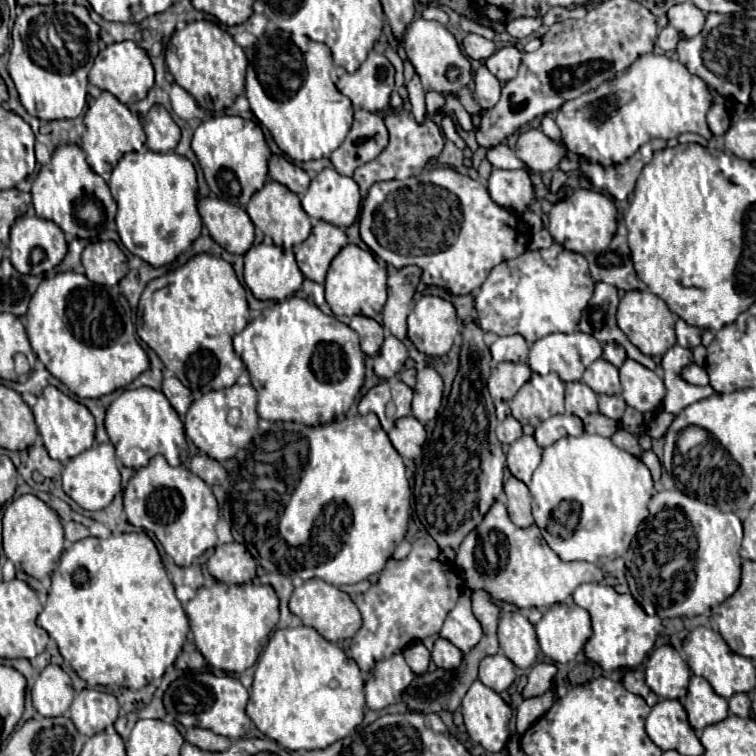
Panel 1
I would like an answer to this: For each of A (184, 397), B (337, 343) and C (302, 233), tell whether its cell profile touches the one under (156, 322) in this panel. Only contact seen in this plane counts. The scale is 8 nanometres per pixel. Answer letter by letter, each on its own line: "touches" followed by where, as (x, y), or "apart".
A: touches (183, 384)
B: touches (235, 350)
C: apart

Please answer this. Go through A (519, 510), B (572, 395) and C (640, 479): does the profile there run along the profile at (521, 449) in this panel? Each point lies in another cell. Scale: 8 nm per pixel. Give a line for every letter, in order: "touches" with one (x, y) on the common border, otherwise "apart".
A: touches (519, 479)
B: apart
C: touches (536, 467)

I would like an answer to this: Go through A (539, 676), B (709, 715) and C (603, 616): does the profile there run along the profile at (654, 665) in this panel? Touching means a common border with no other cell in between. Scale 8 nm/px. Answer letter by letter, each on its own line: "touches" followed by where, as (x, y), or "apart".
A: apart
B: touches (687, 687)
C: touches (649, 653)

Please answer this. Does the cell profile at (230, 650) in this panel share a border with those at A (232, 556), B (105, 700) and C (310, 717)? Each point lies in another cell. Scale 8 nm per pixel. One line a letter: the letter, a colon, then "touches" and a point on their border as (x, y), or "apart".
A: touches (232, 584)
B: apart
C: touches (263, 648)

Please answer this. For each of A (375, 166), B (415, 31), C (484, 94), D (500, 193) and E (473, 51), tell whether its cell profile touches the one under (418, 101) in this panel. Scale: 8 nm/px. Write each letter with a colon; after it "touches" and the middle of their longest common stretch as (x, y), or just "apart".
A: touches (415, 120)
B: touches (421, 83)
C: apart
D: apart
E: apart

